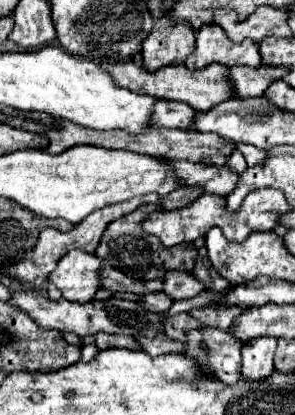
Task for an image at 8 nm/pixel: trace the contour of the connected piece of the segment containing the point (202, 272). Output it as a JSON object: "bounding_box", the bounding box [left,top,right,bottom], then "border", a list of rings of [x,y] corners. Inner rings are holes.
{"bounding_box":[191,256,229,292],"border":[[[197,256],[191,276],[195,276],[199,282],[203,282],[207,286],[207,290],[211,290],[211,286],[215,286],[215,292],[225,292],[225,288],[229,288],[227,280],[221,280],[221,276],[211,268],[209,260],[203,256]]]}

